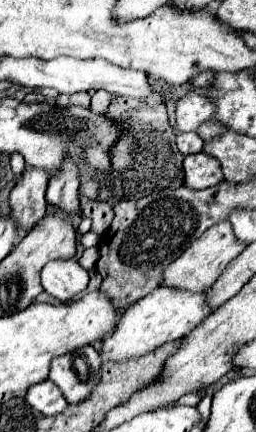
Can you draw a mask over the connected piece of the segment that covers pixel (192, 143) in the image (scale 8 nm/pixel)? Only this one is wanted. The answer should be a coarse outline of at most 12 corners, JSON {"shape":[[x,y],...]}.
{"shape":[[177,133],[183,155],[199,153],[203,141],[197,133]]}

